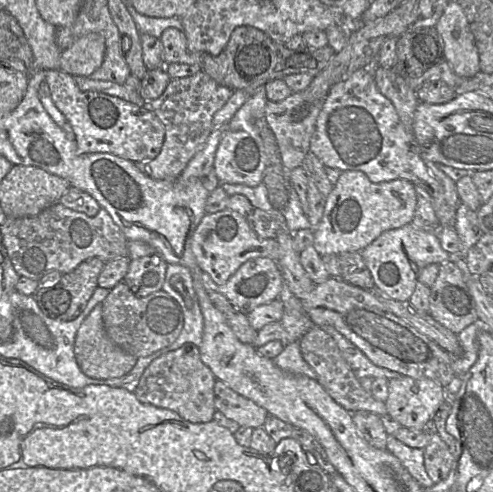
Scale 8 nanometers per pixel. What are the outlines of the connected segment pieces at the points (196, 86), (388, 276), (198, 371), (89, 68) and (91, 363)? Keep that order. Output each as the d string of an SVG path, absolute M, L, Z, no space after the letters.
M202 69L194 75L171 79L157 99L144 101L142 107L153 113L165 129L160 154L152 161L138 163L140 170L154 180L177 179L213 131L212 121L234 90L218 84Z
M412 222L383 232L365 247L361 254L373 277L374 288L386 297L397 301L410 299L416 288L418 276L425 266L457 259L442 248L437 232L421 230Z
M186 343L153 360L142 373L134 394L141 403L171 410L192 423L205 423L213 420L217 411L214 405L216 380L211 369L202 362L199 347Z
M88 33L61 52L59 68L73 77L89 77L101 66L104 55L104 37L97 33Z
M98 303L79 326L74 339L74 356L80 370L94 379L118 378L129 372L137 358L111 341L107 336L102 319L102 304Z

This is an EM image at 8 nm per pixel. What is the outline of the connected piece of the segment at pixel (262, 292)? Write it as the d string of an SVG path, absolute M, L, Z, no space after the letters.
M268 257L248 260L223 285L217 285L205 272L201 275L202 283L207 291L224 294L232 305L240 312L250 313L256 307L272 302L280 297L283 290L283 275L277 262Z

